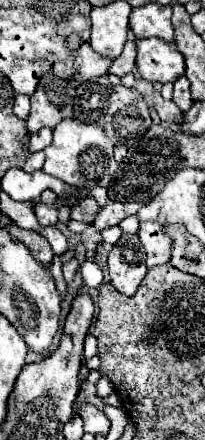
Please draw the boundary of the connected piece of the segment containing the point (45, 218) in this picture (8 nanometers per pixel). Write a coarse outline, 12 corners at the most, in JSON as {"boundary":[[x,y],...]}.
{"boundary":[[38,202],[34,206],[42,228],[58,224],[56,208]]}

